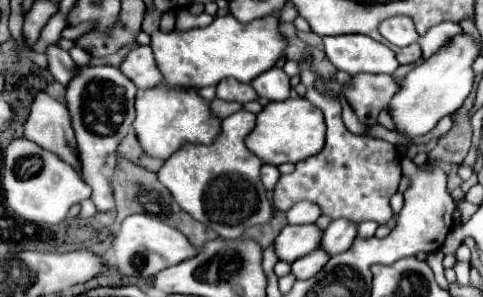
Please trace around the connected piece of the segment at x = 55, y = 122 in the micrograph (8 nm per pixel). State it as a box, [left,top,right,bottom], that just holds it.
[23,91,81,169]

